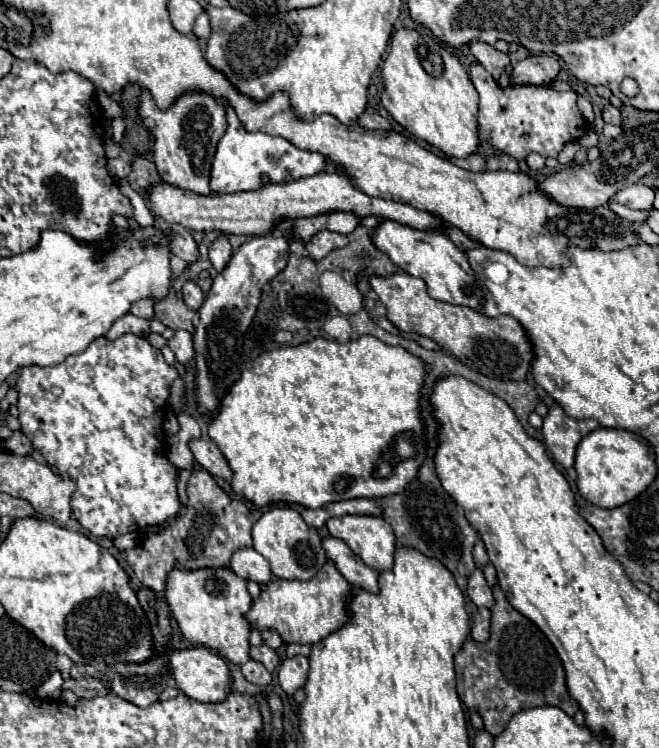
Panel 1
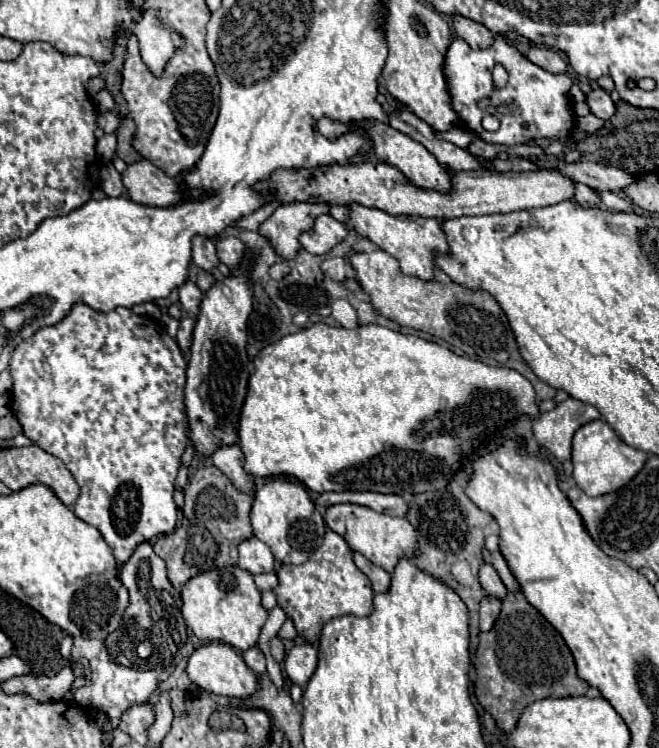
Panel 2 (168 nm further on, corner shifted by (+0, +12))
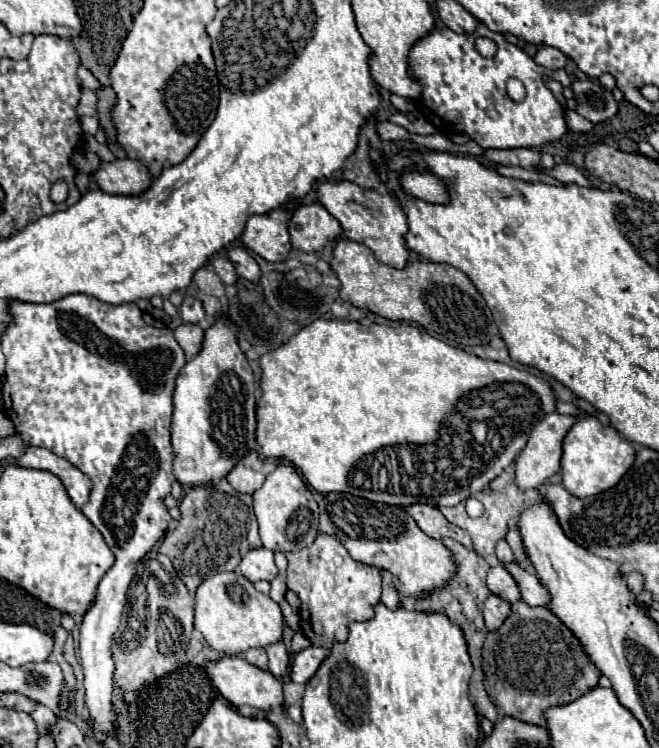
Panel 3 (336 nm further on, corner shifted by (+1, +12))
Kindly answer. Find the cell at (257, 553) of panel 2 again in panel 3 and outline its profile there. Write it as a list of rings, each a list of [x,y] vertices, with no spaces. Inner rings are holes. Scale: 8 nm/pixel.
[[[266,548],[250,550],[240,562],[240,572],[250,582],[258,582],[258,580],[272,582],[276,578],[276,574],[278,574],[278,568],[274,564],[274,554],[270,550],[266,550]]]

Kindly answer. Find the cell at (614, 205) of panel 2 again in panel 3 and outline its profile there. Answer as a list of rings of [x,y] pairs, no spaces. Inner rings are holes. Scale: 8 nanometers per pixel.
[[[558,164],[556,168],[552,168],[552,170],[546,172],[546,174],[558,178],[558,180],[564,182],[564,184],[578,184],[578,186],[582,186],[582,188],[592,188],[590,180],[588,180],[576,166],[572,166],[572,164]]]

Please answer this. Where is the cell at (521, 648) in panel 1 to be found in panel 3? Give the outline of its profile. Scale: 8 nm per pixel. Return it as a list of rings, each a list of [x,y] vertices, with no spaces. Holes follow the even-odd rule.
[[[524,600],[514,602],[504,624],[486,636],[482,666],[484,688],[494,706],[504,716],[536,726],[546,724],[546,708],[584,696],[600,678],[576,636],[548,608],[532,608]]]

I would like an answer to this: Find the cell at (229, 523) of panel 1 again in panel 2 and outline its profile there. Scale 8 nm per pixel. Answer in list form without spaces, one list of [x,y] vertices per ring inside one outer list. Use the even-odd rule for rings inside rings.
[[[211,464],[199,468],[189,478],[183,494],[185,506],[181,526],[173,534],[165,534],[153,544],[155,554],[161,556],[169,568],[169,580],[175,588],[183,588],[183,584],[199,572],[237,564],[237,546],[243,540],[253,538],[249,520],[253,496],[239,492],[219,468]]]

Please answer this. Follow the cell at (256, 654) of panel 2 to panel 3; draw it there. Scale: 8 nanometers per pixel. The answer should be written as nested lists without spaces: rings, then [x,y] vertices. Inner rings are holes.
[[[250,648],[250,650],[244,654],[244,658],[246,658],[250,664],[254,664],[254,666],[258,666],[258,668],[262,668],[262,670],[268,668],[268,658],[266,658],[266,650],[264,650],[264,648]]]

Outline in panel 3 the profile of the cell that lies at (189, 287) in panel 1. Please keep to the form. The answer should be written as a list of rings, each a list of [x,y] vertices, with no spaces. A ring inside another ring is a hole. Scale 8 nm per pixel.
[[[184,296],[184,302],[180,306],[180,316],[184,322],[190,322],[190,324],[198,324],[200,320],[204,320],[206,312],[202,308],[202,302],[194,296]]]

